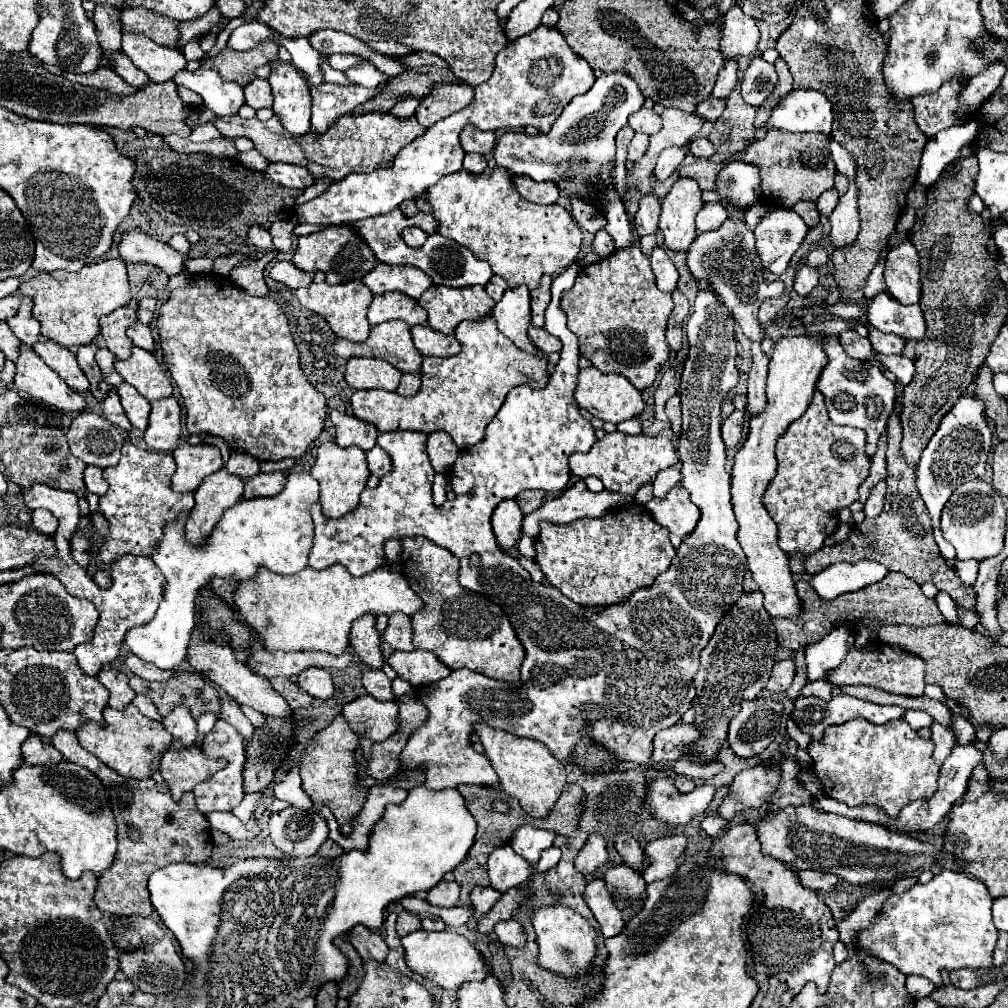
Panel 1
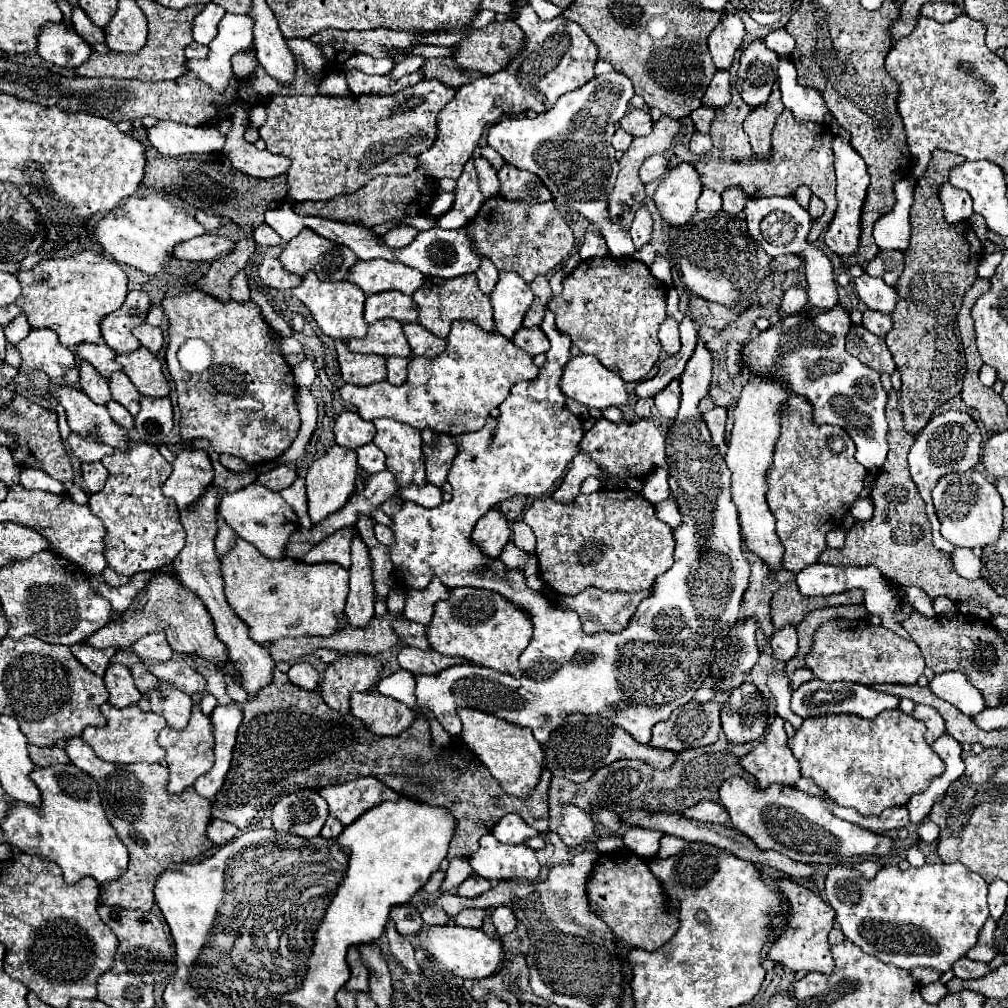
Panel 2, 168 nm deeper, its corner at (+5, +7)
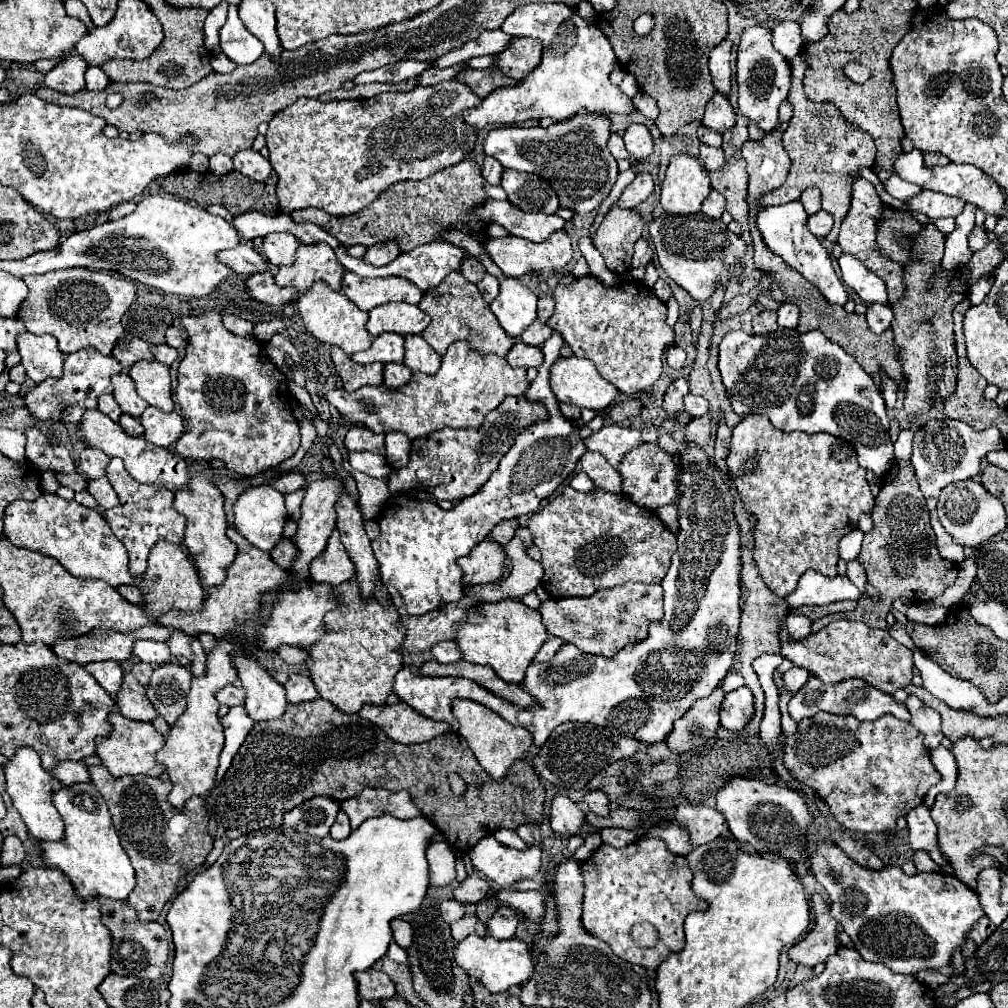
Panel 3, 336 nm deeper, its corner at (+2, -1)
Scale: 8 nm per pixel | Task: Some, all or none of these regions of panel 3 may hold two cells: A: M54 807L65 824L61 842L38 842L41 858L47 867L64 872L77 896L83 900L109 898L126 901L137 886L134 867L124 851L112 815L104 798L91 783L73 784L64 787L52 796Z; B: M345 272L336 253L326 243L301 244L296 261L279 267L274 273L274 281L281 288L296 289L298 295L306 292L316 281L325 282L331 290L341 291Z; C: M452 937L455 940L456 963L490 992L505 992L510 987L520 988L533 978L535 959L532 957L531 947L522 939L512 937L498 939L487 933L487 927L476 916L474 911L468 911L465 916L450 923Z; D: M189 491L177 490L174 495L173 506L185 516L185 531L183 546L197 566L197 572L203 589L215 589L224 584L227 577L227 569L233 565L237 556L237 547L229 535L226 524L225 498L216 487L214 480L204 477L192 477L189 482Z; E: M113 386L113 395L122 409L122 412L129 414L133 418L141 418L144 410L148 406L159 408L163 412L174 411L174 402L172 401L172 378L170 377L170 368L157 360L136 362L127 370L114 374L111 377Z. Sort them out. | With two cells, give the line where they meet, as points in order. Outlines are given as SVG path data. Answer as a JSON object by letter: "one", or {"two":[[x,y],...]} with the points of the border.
{"A":"one","B":"one","C":{"two":[[487,934],[481,936],[471,934],[456,943]]},"D":"one","E":{"two":[[127,370],[134,383],[135,391],[149,405]]}}

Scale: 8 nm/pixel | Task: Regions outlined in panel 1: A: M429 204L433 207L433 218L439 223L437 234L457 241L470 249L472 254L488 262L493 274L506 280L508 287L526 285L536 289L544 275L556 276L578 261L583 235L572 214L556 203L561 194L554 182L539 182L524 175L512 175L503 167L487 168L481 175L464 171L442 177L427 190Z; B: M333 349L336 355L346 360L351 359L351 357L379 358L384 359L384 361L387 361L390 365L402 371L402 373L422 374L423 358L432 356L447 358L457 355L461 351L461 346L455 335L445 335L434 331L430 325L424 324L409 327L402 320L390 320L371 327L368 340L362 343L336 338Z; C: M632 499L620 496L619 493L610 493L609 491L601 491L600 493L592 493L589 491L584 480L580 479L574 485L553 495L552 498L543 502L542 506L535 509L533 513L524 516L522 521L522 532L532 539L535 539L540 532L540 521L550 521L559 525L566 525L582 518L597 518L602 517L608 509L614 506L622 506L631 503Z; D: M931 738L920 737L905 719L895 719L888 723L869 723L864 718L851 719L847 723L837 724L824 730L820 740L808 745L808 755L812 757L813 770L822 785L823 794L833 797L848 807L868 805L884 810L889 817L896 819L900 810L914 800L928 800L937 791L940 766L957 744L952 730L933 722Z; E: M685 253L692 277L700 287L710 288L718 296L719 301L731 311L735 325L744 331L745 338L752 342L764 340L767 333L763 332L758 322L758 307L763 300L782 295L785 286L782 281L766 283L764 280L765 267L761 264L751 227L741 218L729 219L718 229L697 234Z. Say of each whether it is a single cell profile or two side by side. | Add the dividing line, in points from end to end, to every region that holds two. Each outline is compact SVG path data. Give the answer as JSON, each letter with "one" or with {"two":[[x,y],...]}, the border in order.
{"A":{"two":[[513,176],[511,183],[524,199],[540,204],[555,203]]},"B":{"two":[[411,327],[409,329],[411,340],[423,357]]},"C":"one","D":{"two":[[931,738],[930,740],[934,746],[931,757],[941,765]]},"E":"one"}

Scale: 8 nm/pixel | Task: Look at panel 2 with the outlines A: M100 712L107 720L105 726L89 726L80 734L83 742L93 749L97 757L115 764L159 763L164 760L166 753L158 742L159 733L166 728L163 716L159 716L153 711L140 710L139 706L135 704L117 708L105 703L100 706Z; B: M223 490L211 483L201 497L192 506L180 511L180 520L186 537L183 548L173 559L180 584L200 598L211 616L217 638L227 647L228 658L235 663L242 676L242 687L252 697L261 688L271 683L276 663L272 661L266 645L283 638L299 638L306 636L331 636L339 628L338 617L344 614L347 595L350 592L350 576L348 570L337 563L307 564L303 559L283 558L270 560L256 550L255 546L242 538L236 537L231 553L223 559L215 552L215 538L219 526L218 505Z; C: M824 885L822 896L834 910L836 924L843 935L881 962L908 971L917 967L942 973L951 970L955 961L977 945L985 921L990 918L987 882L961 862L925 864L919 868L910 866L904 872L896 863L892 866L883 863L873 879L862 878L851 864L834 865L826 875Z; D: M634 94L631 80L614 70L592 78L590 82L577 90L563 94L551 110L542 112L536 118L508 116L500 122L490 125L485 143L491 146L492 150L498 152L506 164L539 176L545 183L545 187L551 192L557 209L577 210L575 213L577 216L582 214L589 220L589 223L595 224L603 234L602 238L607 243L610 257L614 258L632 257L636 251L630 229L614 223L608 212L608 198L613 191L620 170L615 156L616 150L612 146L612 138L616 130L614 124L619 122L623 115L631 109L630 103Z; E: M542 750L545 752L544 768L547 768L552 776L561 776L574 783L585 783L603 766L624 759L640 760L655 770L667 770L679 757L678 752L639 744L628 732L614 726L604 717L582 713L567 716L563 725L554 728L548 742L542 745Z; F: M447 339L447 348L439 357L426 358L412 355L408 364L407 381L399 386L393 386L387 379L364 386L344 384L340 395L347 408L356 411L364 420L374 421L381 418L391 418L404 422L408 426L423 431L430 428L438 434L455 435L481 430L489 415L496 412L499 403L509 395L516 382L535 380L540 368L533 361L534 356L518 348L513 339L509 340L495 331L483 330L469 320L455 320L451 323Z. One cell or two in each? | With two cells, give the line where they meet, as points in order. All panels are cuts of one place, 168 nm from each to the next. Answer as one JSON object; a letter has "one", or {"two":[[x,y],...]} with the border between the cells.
{"A":"one","B":{"two":[[220,559],[220,575],[226,601],[246,625],[248,635],[265,645]]},"C":"one","D":"one","E":"one","F":"one"}

